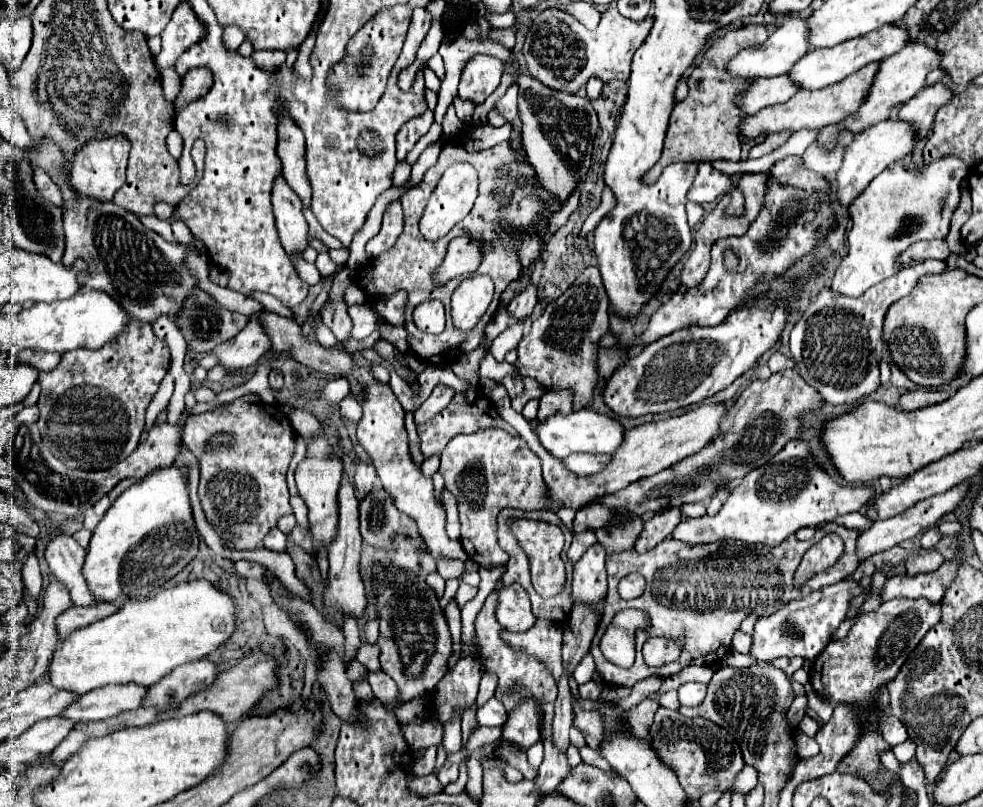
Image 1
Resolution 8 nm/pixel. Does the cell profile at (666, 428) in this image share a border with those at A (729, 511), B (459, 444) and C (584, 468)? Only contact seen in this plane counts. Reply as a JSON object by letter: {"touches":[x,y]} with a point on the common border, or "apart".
{"A":"apart","B":{"touches":[541,468]},"C":{"touches":[582,474]}}

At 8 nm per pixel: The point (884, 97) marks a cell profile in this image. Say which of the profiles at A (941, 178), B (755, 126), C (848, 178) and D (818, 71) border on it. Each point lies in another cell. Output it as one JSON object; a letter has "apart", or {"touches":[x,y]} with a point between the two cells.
{"A":"apart","B":{"touches":[858,106]},"C":{"touches":[873,125]},"D":{"touches":[892,54]}}

